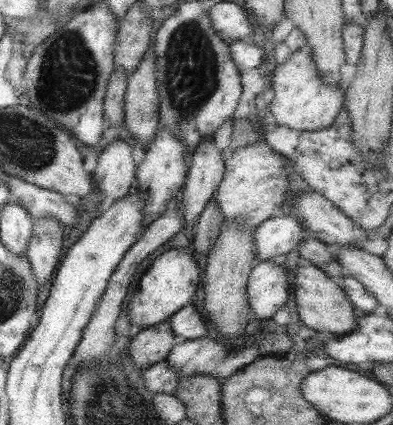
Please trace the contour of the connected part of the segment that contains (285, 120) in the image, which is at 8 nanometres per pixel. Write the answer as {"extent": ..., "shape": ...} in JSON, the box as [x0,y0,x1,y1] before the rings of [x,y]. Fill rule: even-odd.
{"extent":[268,27,343,132],"shape":[[[295,27],[290,31],[283,44],[291,50],[291,54],[271,72],[270,88],[273,90],[273,97],[269,100],[268,107],[279,126],[301,132],[318,131],[329,127],[333,118],[343,108],[343,95],[339,85],[327,85],[321,81],[311,58],[311,47],[306,45],[306,37]]]}

